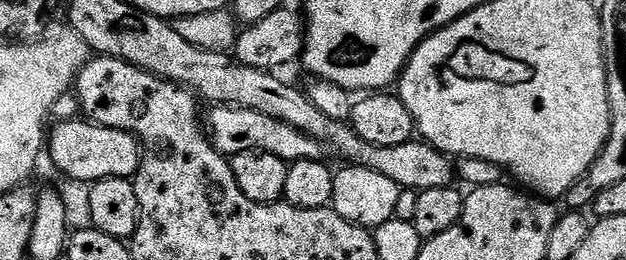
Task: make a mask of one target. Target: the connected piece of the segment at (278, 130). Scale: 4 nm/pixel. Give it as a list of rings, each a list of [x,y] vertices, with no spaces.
[[[215,105],[210,110],[211,116],[206,116],[205,127],[210,134],[211,143],[222,155],[230,157],[242,151],[264,151],[265,153],[273,153],[273,157],[281,157],[289,165],[302,159],[317,161],[324,158],[325,148],[321,141],[317,141],[312,135],[305,134],[301,129],[293,129],[293,125],[289,125],[277,117],[265,117],[265,113],[257,113],[248,107]]]

